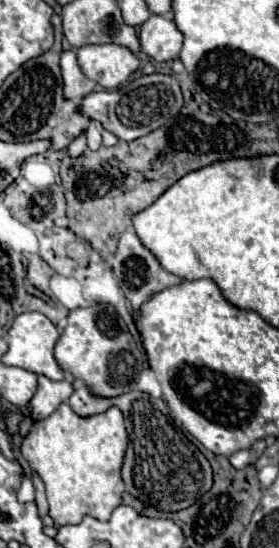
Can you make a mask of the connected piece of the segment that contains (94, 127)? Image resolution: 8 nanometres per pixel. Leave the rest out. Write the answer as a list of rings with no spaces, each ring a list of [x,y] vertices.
[[[96,120],[90,122],[90,126],[86,130],[86,138],[88,138],[88,148],[90,150],[98,150],[102,146],[102,130],[104,128],[102,128],[100,122],[96,122]]]

